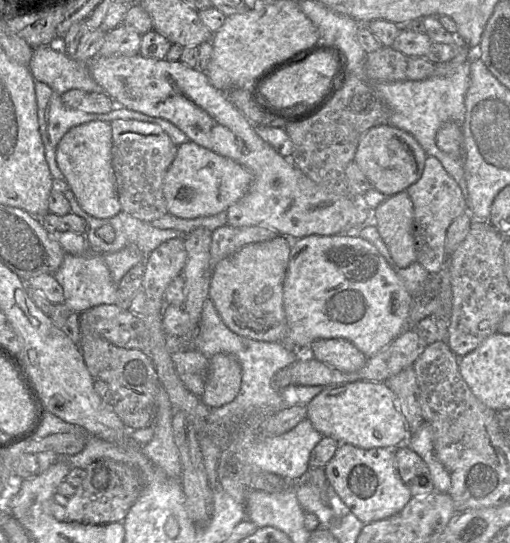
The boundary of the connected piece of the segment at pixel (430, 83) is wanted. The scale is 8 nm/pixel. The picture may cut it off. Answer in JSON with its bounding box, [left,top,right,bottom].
[371,61,470,205]

